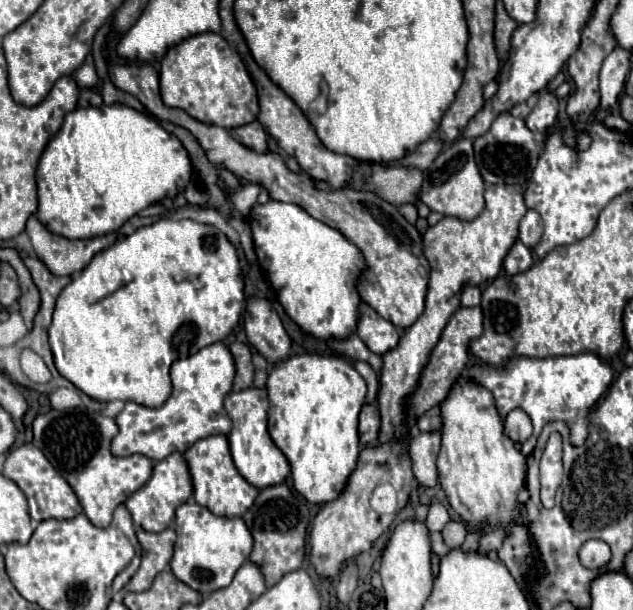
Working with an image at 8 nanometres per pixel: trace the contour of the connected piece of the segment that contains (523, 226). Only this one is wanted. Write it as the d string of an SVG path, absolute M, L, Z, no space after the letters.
M530 209L524 217L522 217L522 221L520 221L520 241L528 247L528 249L534 249L538 243L540 243L540 239L542 239L542 229L544 229L544 225L542 225L542 217L534 211L534 209Z

